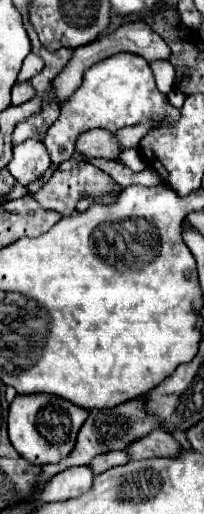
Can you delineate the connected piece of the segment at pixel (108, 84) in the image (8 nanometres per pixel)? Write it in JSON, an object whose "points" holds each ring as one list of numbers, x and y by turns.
{"points":[[120,52,88,68,82,86,68,102,64,102,64,106,60,108,60,118,50,126,43,143,50,154,50,160,54,164,60,164,74,154,74,140,84,130,104,128,108,132,116,132,124,126,136,126,144,122,154,122,156,126,170,126,178,120,180,108,172,106,168,96,156,88,154,72,148,60,136,54]]}

